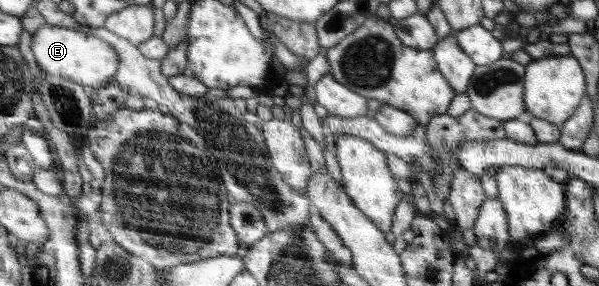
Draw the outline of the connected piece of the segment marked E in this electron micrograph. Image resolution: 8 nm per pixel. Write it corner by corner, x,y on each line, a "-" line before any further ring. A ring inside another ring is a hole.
44,24
32,34
32,37
31,51
44,75
55,75
79,85
101,87
116,77
119,70
120,56
116,48
105,40
87,35
76,28

